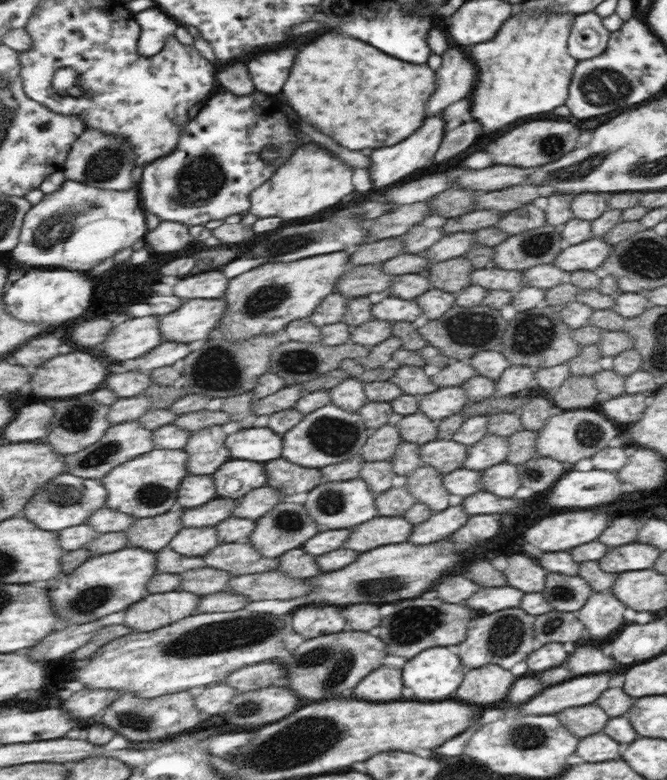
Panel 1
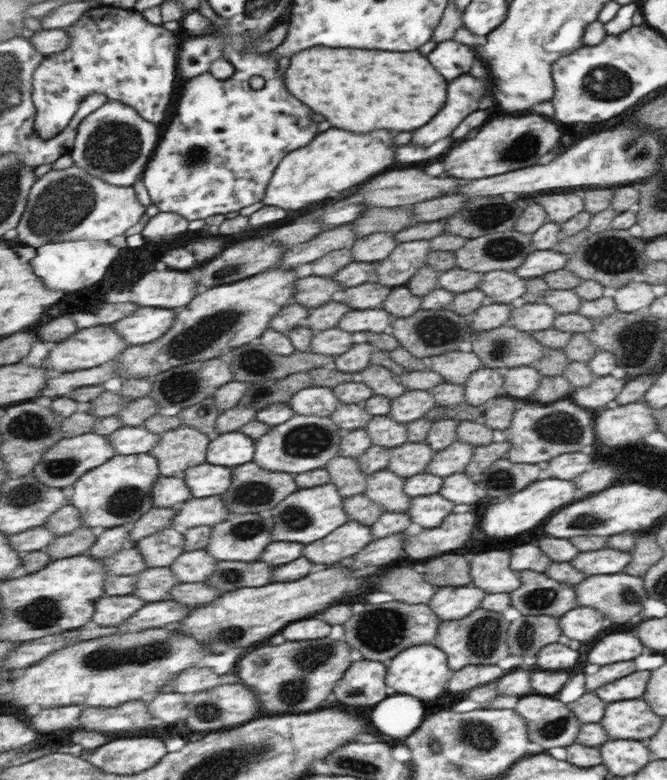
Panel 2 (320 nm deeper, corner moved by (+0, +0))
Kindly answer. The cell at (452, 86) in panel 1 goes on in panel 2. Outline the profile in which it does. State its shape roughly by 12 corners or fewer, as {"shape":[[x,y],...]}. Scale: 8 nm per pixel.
{"shape":[[455,39],[438,43],[431,64],[455,80],[479,56]]}

